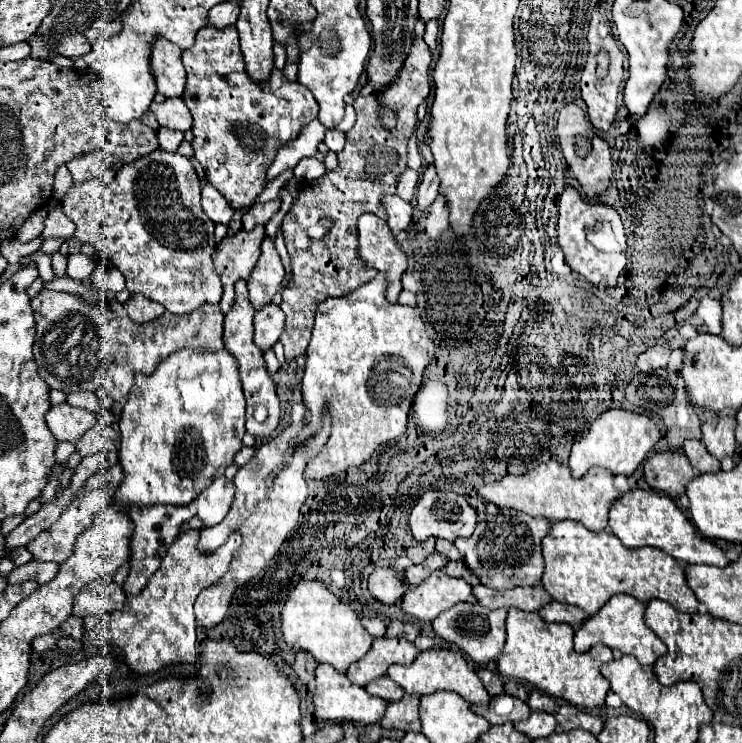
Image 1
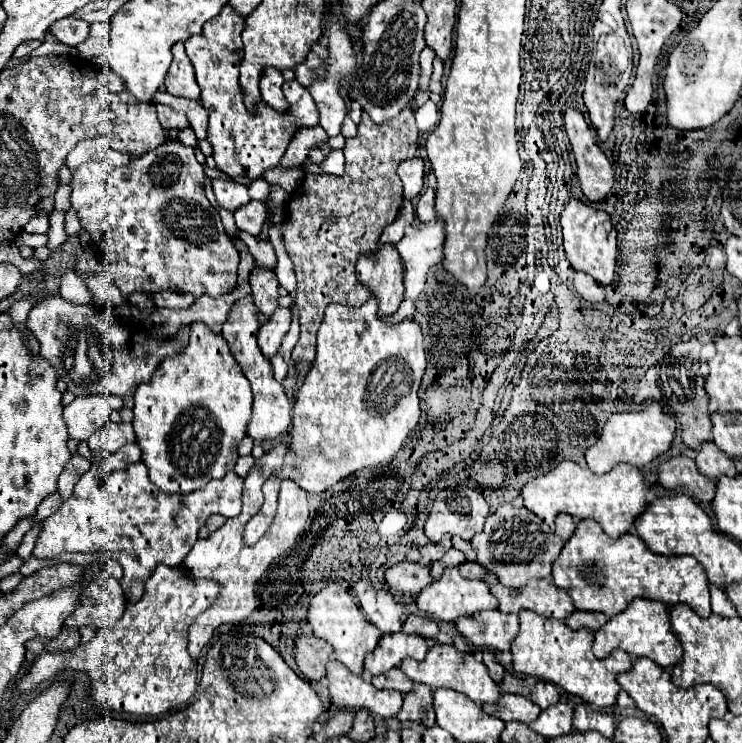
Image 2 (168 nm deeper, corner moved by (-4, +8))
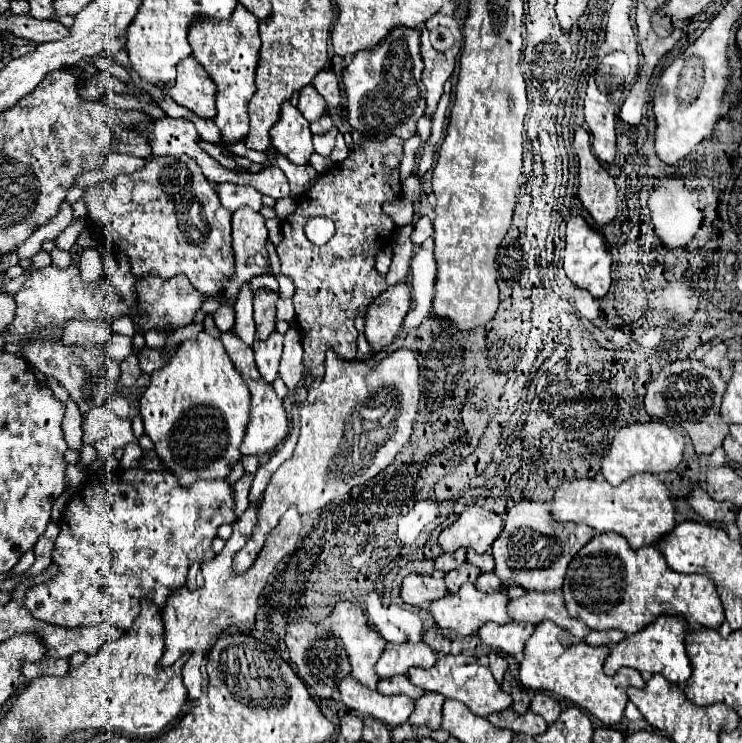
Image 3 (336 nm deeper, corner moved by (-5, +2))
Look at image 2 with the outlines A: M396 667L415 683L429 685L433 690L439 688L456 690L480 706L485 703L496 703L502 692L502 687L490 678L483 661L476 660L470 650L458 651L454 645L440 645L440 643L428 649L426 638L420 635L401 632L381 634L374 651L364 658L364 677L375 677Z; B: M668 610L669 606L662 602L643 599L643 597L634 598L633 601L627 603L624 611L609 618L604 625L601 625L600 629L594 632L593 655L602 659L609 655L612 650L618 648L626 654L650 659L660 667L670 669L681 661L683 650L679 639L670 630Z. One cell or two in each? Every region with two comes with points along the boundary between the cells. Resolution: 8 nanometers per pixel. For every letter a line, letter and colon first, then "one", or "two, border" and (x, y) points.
A: two, border (429, 649), (421, 660), (407, 657), (400, 662), (399, 666)
B: one

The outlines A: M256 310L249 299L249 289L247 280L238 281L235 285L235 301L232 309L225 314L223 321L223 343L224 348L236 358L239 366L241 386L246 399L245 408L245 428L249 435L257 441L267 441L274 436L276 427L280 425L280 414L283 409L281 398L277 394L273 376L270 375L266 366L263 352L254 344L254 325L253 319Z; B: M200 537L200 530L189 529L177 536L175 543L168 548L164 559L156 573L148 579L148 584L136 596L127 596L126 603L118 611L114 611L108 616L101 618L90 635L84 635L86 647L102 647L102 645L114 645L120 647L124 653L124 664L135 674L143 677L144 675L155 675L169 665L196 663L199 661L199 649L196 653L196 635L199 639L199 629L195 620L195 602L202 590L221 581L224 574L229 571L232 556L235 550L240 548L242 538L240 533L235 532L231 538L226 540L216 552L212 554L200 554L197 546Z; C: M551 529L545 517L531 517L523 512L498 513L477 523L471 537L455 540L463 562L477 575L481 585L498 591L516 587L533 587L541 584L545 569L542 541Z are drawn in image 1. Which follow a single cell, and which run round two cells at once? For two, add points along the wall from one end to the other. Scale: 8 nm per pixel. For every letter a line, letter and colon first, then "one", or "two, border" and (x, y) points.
A: one
B: one
C: one

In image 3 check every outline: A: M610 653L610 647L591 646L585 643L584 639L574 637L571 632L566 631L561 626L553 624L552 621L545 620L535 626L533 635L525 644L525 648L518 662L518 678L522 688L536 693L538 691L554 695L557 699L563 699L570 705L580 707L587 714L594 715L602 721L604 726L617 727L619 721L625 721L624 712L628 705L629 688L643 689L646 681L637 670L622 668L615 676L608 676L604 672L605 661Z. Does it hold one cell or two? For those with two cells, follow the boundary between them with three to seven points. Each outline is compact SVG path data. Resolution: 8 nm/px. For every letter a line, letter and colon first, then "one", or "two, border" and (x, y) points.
A: one

